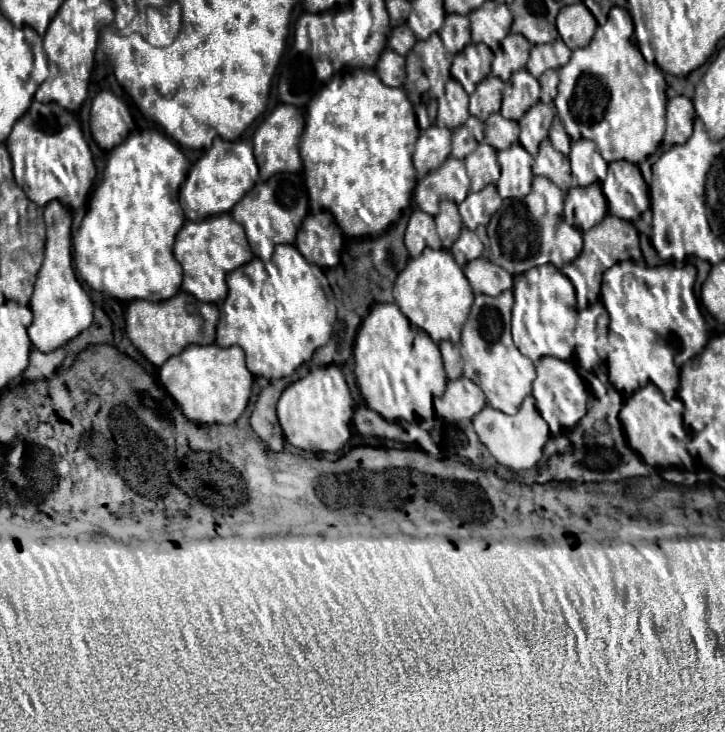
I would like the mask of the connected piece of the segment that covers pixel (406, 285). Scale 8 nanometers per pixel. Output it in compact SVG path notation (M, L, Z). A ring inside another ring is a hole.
M425 248L421 256L411 258L407 268L399 272L393 286L395 304L411 320L411 324L425 330L435 342L451 340L459 342L461 328L469 316L473 304L473 290L467 284L467 278L459 264L455 264L449 250Z

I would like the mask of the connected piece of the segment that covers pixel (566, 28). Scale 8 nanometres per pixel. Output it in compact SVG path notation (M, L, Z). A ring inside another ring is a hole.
M579 2L573 6L563 6L559 10L557 28L559 28L559 36L563 38L563 42L571 50L575 50L591 42L591 36L595 34L595 28L597 28L597 20L587 10L587 6Z

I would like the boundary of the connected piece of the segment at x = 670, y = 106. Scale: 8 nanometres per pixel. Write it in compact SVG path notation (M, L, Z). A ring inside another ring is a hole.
M675 96L667 102L667 132L663 138L665 148L675 144L685 144L693 132L695 108L685 96Z

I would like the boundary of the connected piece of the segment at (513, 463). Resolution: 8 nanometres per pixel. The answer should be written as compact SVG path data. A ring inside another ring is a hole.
M527 396L523 400L523 404L521 404L521 408L515 416L509 416L501 410L485 406L483 412L479 412L479 416L475 416L473 426L475 426L475 432L477 432L479 440L487 446L487 450L495 456L495 460L499 464L515 470L515 472L533 468L541 458L545 442L549 440L547 422L543 420L543 416L539 416L533 396Z

